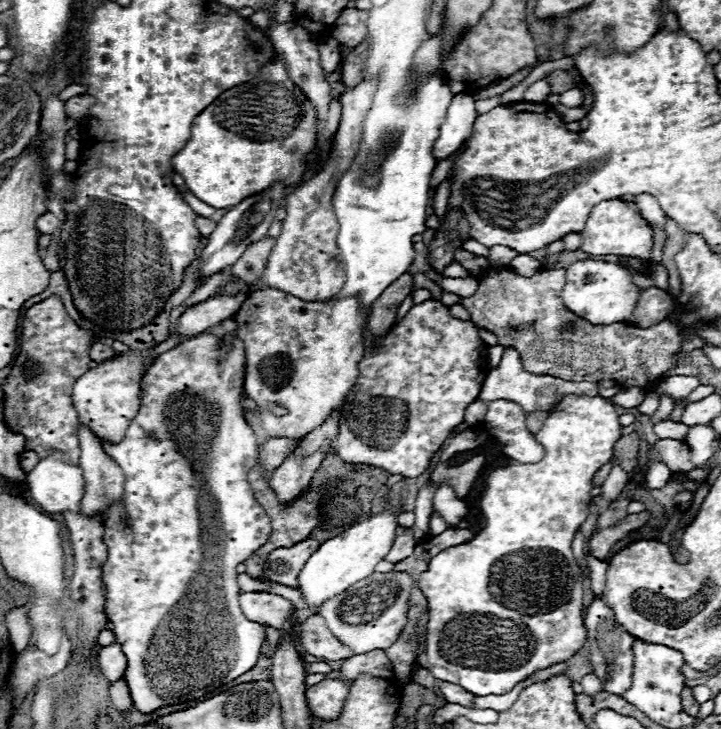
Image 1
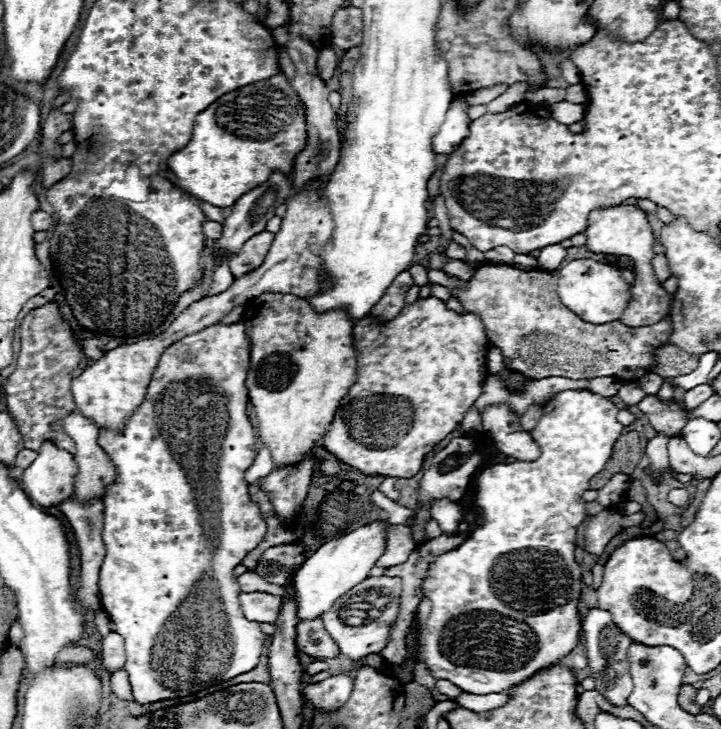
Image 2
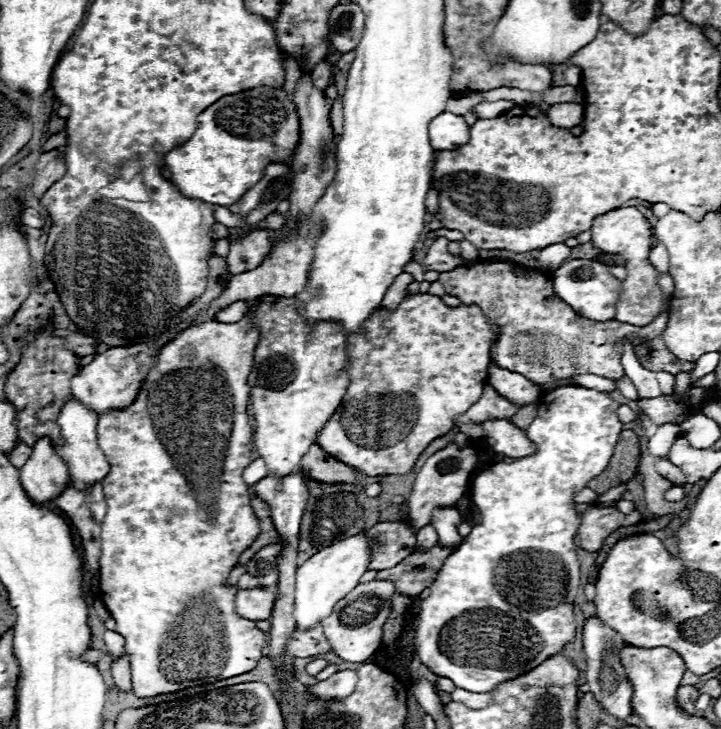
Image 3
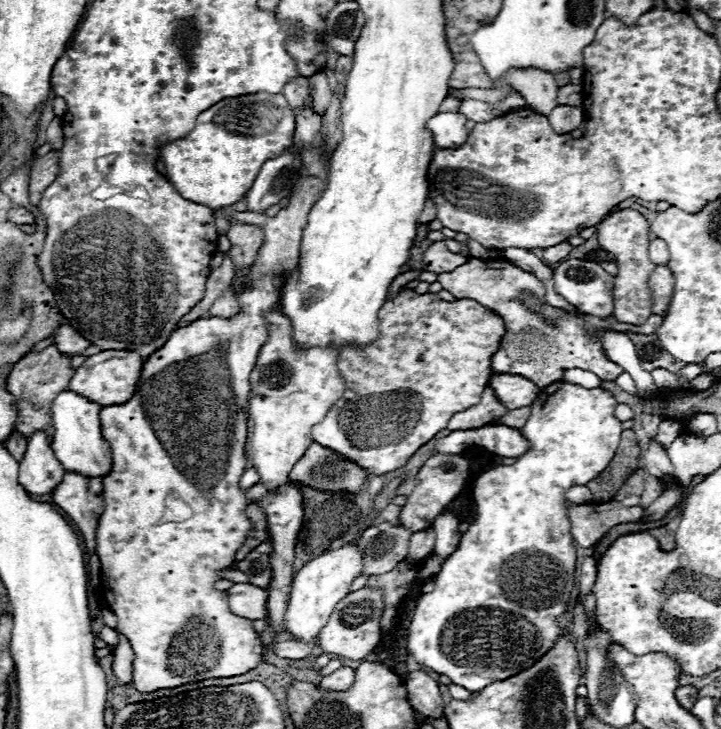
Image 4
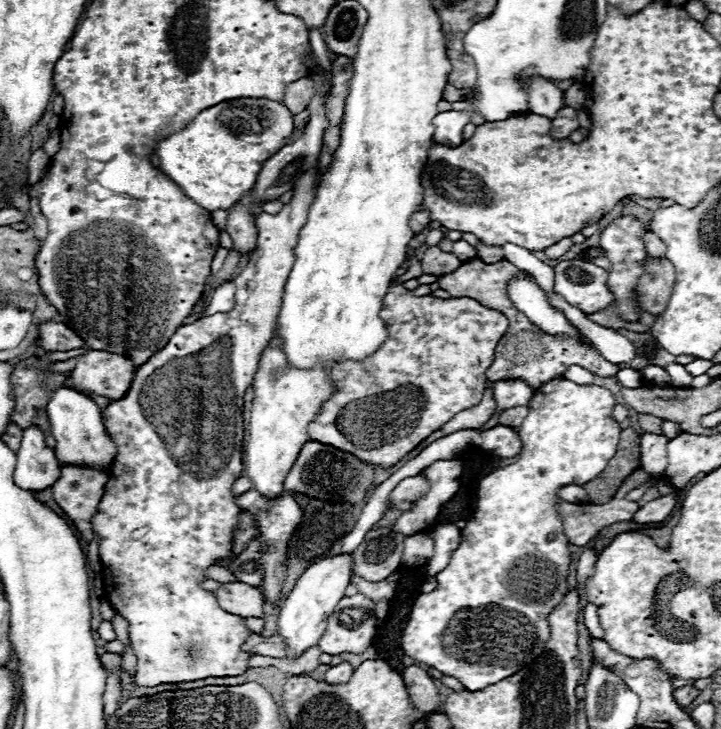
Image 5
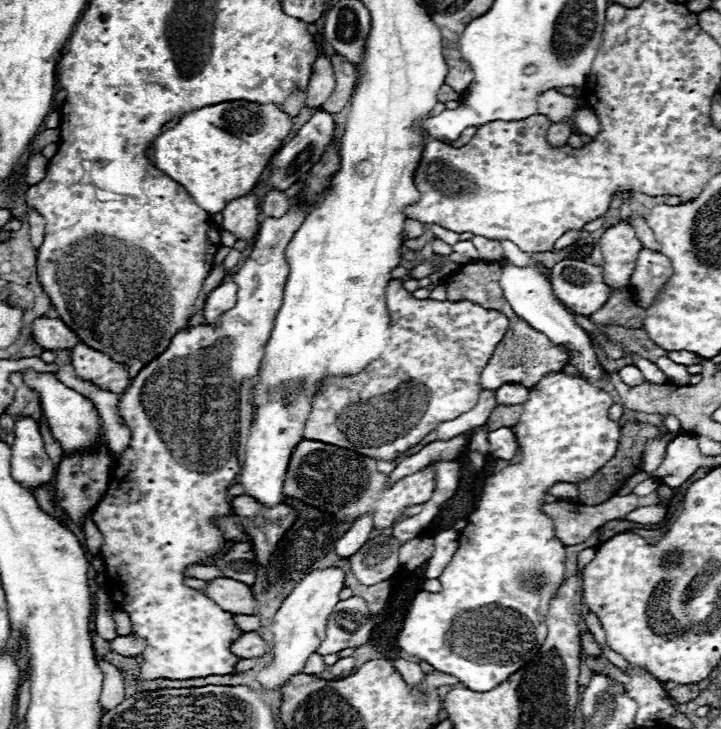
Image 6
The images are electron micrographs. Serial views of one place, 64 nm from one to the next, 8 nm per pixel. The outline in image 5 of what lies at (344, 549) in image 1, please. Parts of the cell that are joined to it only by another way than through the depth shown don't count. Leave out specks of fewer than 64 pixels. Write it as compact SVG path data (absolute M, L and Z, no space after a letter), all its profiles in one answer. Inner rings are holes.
M338 554L334 558L326 558L322 562L312 564L294 584L292 592L286 596L278 616L276 626L282 642L286 646L286 658L300 658L306 650L316 646L326 630L328 616L334 612L336 604L344 598L344 590L350 584L352 574L352 554Z

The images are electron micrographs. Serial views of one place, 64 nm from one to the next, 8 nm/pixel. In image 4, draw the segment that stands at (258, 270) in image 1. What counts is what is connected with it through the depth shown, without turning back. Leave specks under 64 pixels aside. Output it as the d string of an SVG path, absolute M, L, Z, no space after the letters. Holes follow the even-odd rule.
M232 222L230 224L230 230L228 230L228 240L232 244L228 256L234 260L236 268L242 270L242 268L248 268L252 266L256 254L258 254L258 248L262 246L262 230L254 224L238 224L238 222Z

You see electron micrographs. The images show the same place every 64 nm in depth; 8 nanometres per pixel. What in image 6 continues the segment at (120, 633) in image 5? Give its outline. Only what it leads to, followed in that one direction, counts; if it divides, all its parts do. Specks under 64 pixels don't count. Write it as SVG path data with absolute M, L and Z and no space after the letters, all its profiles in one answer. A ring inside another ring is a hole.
M114 610L114 620L116 620L116 630L120 636L126 636L132 632L132 624L130 624L130 618L124 610Z

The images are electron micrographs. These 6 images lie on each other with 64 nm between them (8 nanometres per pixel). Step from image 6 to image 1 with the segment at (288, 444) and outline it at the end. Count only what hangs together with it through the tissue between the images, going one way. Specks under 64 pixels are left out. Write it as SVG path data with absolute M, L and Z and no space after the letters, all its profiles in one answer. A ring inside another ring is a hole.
M280 290L254 292L234 314L238 336L246 346L246 396L260 406L280 404L288 412L274 416L260 414L260 426L270 438L300 440L322 426L326 418L342 404L358 380L358 362L362 360L362 328L368 314L358 308L356 298L340 302L306 302Z

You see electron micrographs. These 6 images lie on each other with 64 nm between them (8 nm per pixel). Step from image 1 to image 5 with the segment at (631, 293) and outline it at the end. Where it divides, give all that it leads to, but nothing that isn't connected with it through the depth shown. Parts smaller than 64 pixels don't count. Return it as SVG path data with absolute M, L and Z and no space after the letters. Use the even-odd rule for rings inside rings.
M566 260L554 266L554 292L584 314L604 310L614 294L606 286L606 270L584 262Z

